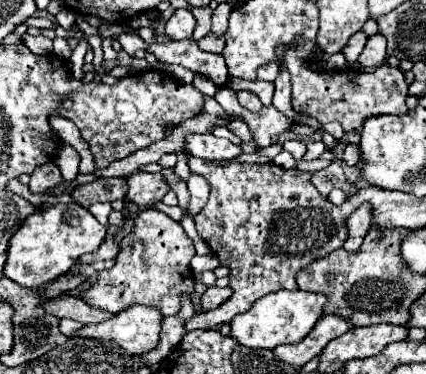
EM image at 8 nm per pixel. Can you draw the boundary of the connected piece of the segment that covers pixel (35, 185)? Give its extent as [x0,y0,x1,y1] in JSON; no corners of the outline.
[29,161,61,193]

